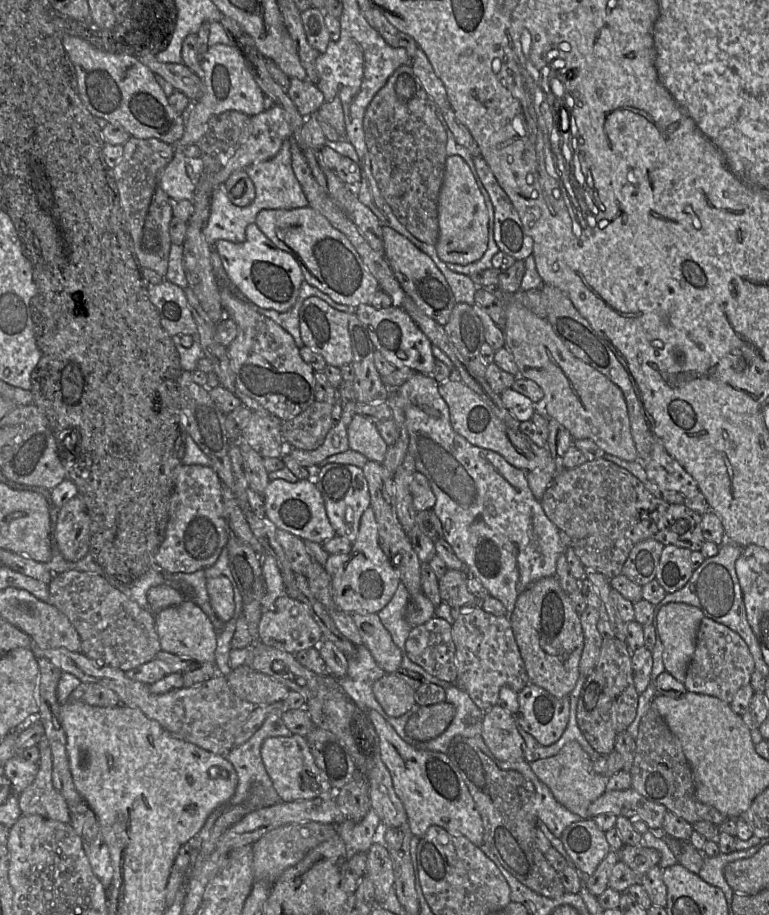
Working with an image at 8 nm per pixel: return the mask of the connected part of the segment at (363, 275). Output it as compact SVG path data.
M312 207L289 210L264 209L258 213L255 223L276 247L288 252L296 259L307 283L327 294L333 301L351 307L370 304L372 296L380 289L378 281L369 272L351 242Z

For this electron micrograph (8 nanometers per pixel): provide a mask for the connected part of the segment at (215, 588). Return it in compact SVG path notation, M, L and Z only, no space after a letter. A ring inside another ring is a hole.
M225 576L206 579L210 605L222 622L229 621L235 612L234 591L230 580Z

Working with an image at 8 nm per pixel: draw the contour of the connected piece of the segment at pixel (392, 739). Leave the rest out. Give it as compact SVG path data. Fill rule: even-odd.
M369 710L367 714L379 738L381 760L390 772L393 788L406 810L408 825L413 835L421 838L430 826L437 825L449 832L466 837L480 847L484 842L482 818L461 773L448 755L414 748L405 742L377 711Z

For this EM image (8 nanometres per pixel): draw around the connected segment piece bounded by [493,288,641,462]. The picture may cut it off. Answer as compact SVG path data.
M497 288L493 289L493 291L499 293L504 301L506 314L504 326L505 346L514 357L519 376L533 380L543 390L544 397L542 401L536 403L542 404L543 414L562 424L570 432L574 440L589 439L607 454L629 462L641 462L631 434L626 400L621 389L604 374L578 359L556 334L550 322L523 306L512 296L514 293L504 293Z

